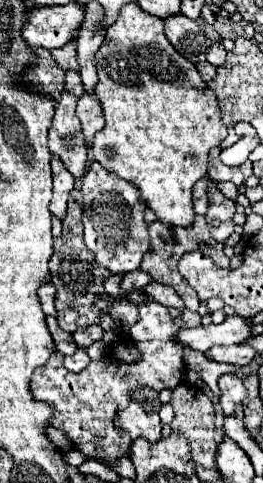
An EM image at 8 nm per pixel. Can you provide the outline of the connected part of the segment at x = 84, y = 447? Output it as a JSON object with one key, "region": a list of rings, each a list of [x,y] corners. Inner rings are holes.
{"region":[[[146,297],[146,303],[138,305],[138,311],[140,321],[130,327],[130,341],[140,349],[140,361],[128,365],[108,355],[98,361],[90,361],[84,371],[72,373],[60,361],[54,361],[52,353],[48,363],[38,367],[30,379],[30,391],[34,399],[46,401],[56,411],[54,417],[60,423],[52,427],[60,429],[86,459],[96,459],[108,467],[112,467],[120,457],[130,455],[132,439],[128,433],[119,433],[114,427],[114,415],[128,405],[130,393],[138,387],[152,387],[154,391],[172,389],[184,379],[182,347],[174,341],[178,327],[168,315],[168,309]]]}

